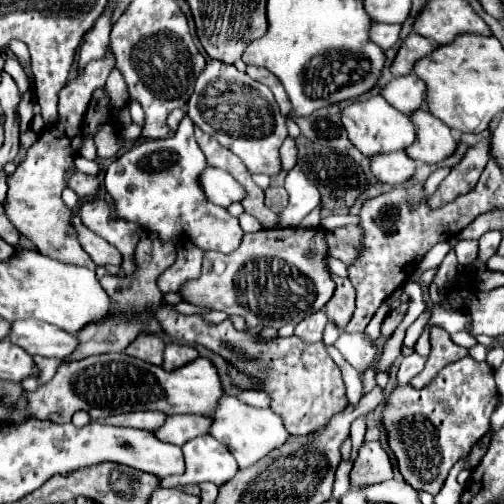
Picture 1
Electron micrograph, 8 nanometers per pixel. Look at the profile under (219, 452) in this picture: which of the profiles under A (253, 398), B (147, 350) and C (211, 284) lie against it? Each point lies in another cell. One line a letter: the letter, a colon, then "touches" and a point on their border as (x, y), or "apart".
A: apart
B: apart
C: apart

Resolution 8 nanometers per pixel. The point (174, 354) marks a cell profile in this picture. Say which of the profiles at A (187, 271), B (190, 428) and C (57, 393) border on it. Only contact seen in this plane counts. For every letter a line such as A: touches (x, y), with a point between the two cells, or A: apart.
A: apart
B: apart
C: touches (181, 367)

